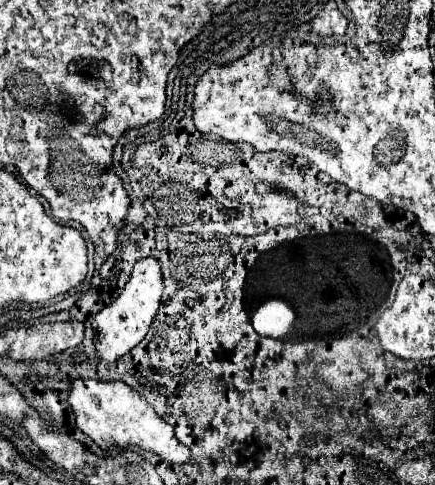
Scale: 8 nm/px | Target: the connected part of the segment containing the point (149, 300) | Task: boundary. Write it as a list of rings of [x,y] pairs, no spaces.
[[[149,256],[143,260],[137,260],[131,272],[129,282],[125,284],[123,292],[119,294],[117,300],[107,304],[97,316],[93,316],[93,328],[99,332],[95,340],[95,348],[99,356],[107,362],[115,362],[123,354],[127,354],[131,348],[135,348],[145,334],[151,328],[153,318],[157,316],[157,310],[161,306],[161,296],[163,296],[163,274],[159,266],[159,258]]]

